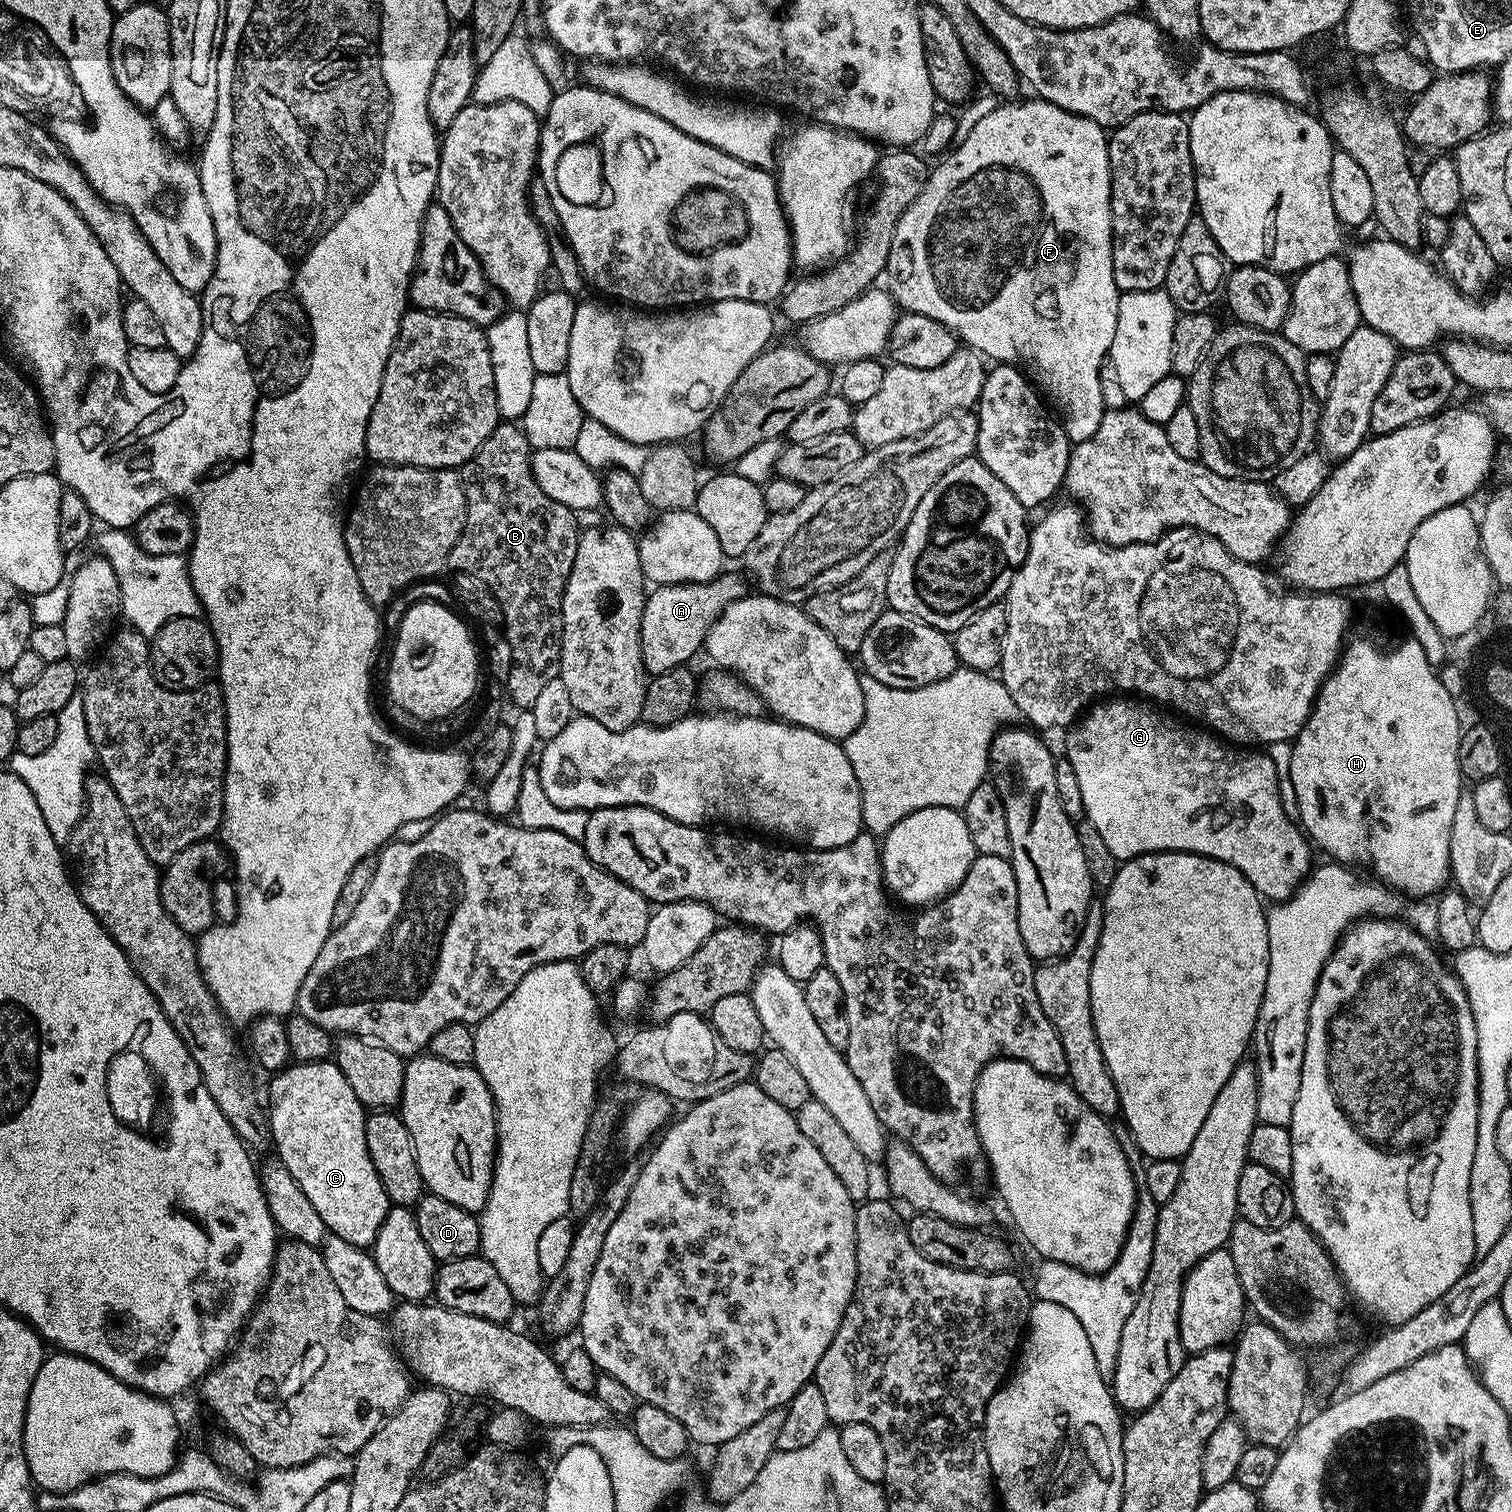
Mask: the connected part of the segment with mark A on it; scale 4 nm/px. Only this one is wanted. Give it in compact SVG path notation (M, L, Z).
M725 570L713 580L701 584L662 584L645 595L640 623L640 649L644 670L649 677L687 665L688 659L703 649L706 634L722 610L746 594L745 577L740 576Z

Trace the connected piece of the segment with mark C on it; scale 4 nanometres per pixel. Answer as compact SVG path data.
M327 1059L309 1064L293 1063L284 1071L275 1073L271 1080L266 1111L275 1155L284 1163L286 1170L294 1174L294 1182L302 1186L302 1194L310 1198L314 1210L318 1210L318 1218L322 1218L331 1235L350 1242L350 1246L371 1249L378 1238L378 1230L382 1230L390 1201L386 1190L382 1190L374 1162L370 1162L370 1150L366 1150L366 1109L358 1102L354 1090L350 1090L346 1074L342 1074L335 1062Z

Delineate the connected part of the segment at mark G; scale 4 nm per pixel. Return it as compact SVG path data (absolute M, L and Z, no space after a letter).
M1136 698L1112 699L1107 702L1093 703L1083 713L1082 719L1073 723L1066 732L1068 735L1066 759L1070 762L1070 766L1074 766L1074 774L1078 774L1078 786L1082 786L1085 817L1094 826L1094 830L1098 830L1098 834L1102 834L1102 842L1106 842L1106 846L1110 846L1110 854L1114 854L1117 861L1120 862L1133 860L1134 857L1143 856L1146 852L1193 852L1195 856L1209 856L1215 860L1226 862L1239 870L1256 887L1257 892L1265 901L1279 902L1288 899L1311 873L1314 867L1313 849L1310 847L1310 841L1302 831L1301 825L1295 819L1288 817L1286 810L1283 809L1283 804L1280 801L1278 774L1275 772L1274 762L1271 761L1267 751L1241 750L1239 747L1225 742L1219 735L1213 734L1211 731L1199 732L1196 728L1187 728L1183 724L1183 722L1185 723L1183 719L1177 718L1151 703L1141 702Z

